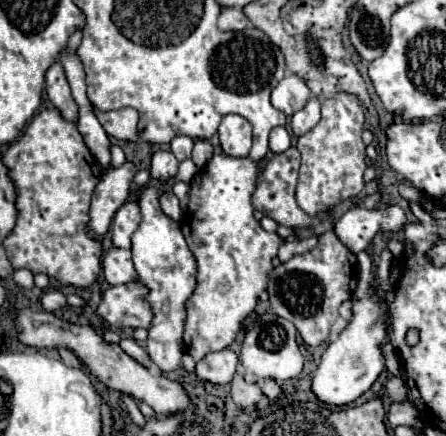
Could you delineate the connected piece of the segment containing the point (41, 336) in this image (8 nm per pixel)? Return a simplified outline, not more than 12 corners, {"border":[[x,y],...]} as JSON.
{"border":[[22,308],[18,340],[72,350],[102,384],[158,414],[190,404],[178,382],[92,326]]}

